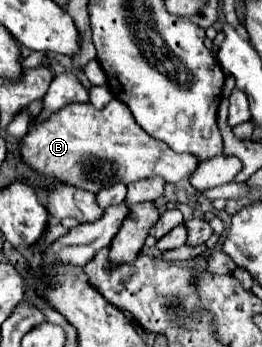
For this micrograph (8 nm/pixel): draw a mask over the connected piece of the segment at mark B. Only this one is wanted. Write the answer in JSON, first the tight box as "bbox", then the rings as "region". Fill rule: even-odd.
{"bbox":[20,98,200,194],"region":[[[112,98],[102,110],[96,110],[90,102],[64,106],[48,120],[30,126],[26,138],[20,140],[20,152],[24,162],[40,174],[54,176],[58,182],[68,182],[94,194],[116,182],[130,184],[154,176],[176,184],[192,178],[200,164],[194,154],[178,154],[162,140],[146,134],[118,98]]]}

